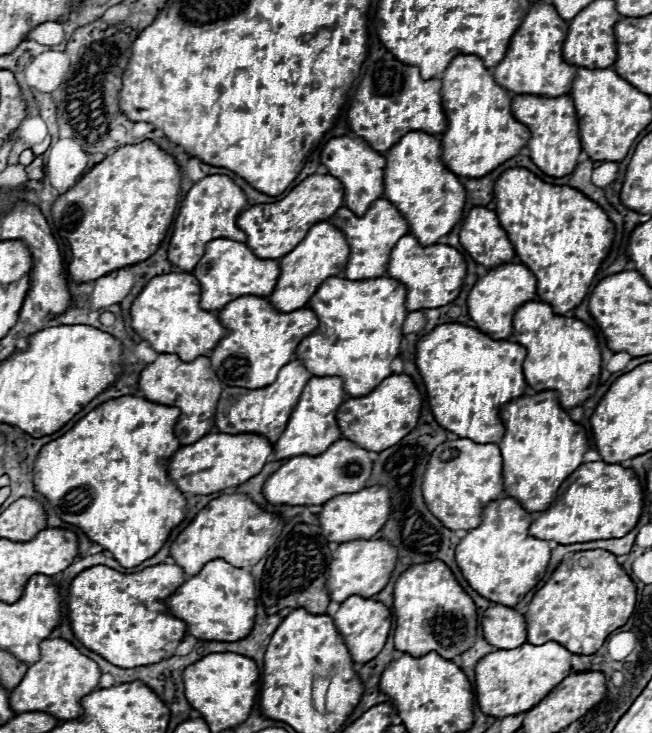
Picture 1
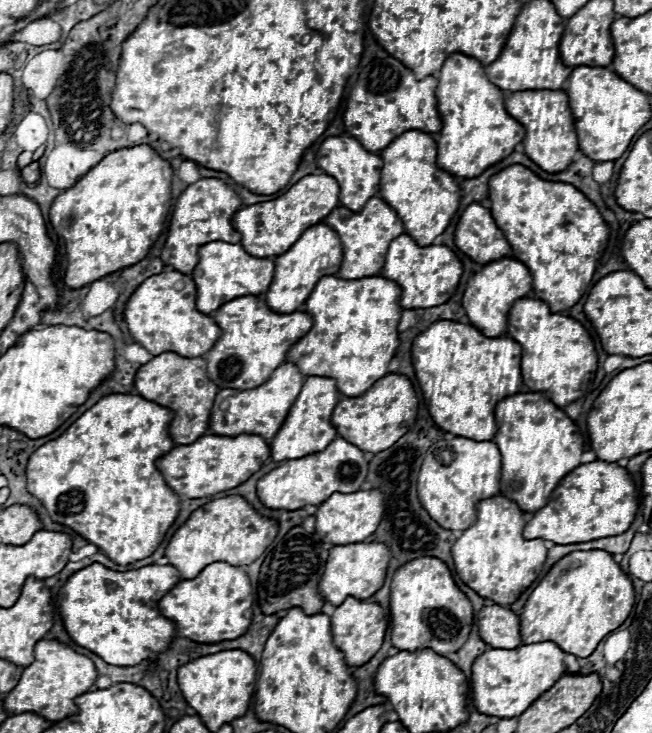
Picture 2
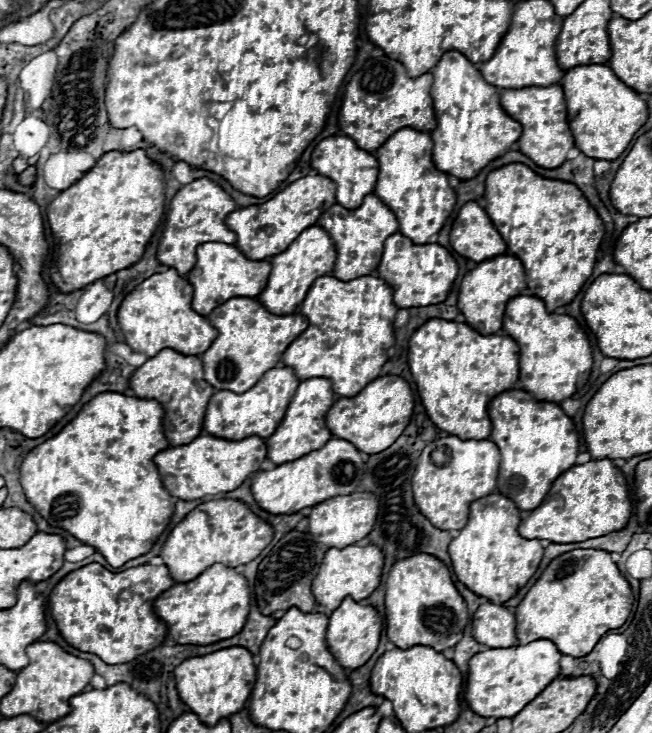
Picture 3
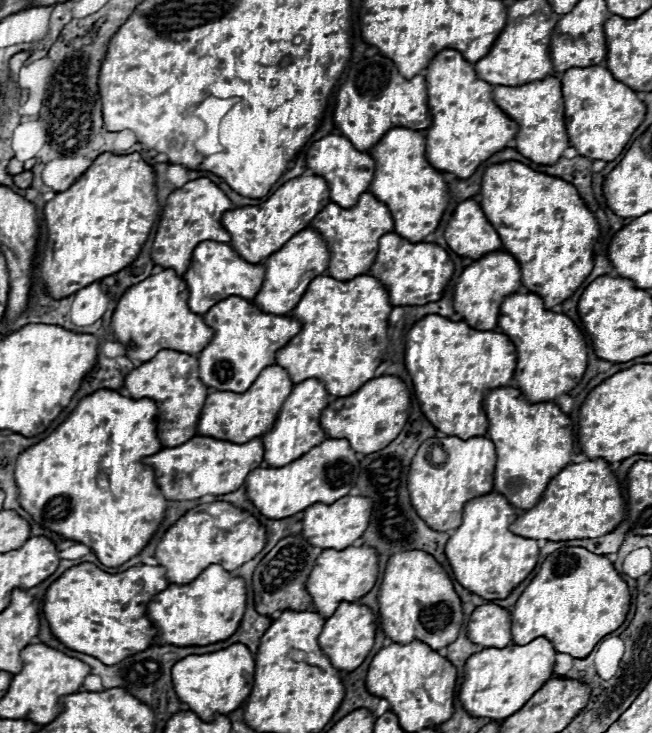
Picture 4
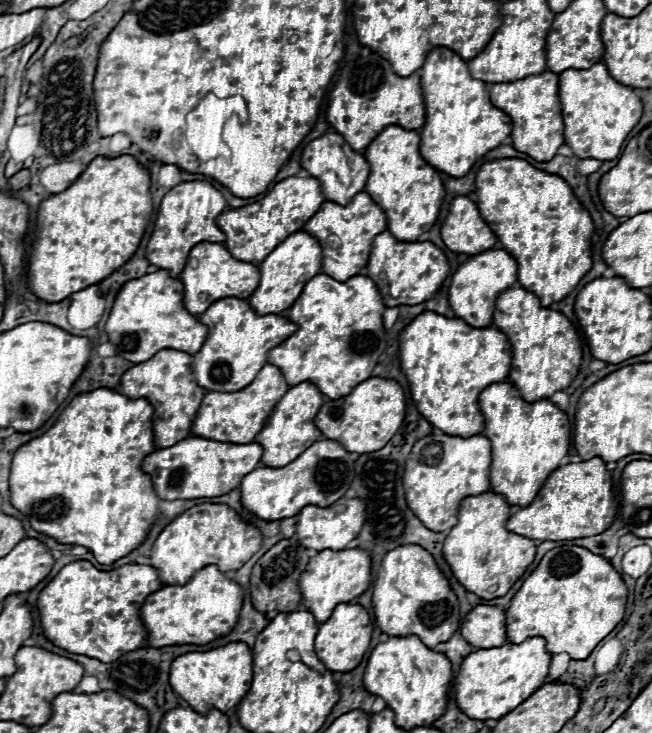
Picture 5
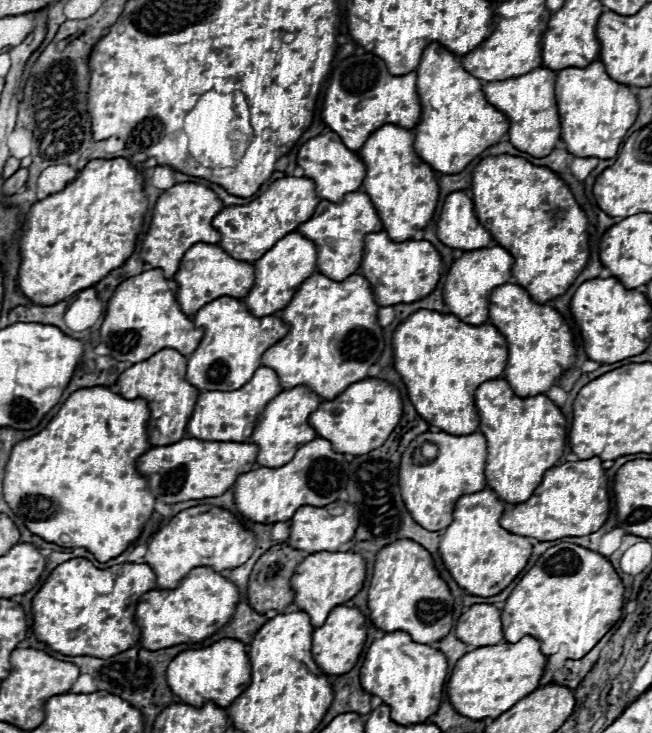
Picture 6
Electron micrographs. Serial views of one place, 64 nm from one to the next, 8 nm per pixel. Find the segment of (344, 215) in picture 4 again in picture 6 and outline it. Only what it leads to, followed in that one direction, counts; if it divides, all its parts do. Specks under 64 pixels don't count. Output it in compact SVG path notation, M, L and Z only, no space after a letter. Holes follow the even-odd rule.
M350 192L344 196L342 202L322 200L316 212L312 214L312 218L296 228L296 232L312 240L318 248L318 262L316 262L318 272L336 282L342 282L348 276L356 274L362 262L362 254L364 254L364 238L368 234L382 232L382 230L384 226L380 222L380 216L376 208L372 206L368 194L364 192Z

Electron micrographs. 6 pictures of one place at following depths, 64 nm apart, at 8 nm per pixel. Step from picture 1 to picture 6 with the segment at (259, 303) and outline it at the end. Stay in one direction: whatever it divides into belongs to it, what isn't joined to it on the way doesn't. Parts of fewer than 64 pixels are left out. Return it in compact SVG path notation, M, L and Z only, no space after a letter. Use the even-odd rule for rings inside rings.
M222 296L198 310L194 316L194 324L202 328L204 338L200 346L188 358L188 382L200 390L220 390L230 392L242 388L254 372L262 366L260 358L268 346L274 346L288 334L290 326L284 324L278 316L256 318L240 298Z

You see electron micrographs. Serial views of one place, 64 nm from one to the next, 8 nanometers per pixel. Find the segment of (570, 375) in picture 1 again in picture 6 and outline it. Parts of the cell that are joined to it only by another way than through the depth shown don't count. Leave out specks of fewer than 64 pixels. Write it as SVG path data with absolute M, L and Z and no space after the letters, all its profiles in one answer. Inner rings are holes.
M504 284L492 292L490 324L494 324L506 338L508 366L504 370L504 378L522 398L546 394L552 386L558 386L560 378L576 360L574 336L566 320L554 308L534 302L518 284Z

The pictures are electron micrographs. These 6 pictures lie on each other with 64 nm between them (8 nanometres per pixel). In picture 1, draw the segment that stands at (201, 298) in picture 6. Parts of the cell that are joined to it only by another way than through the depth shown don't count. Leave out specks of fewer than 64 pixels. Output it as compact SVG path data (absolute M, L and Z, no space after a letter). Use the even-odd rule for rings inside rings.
M218 238L206 246L206 254L196 264L192 274L198 278L202 286L202 308L222 310L228 302L240 296L270 296L280 274L280 264L278 260L258 258L244 242Z

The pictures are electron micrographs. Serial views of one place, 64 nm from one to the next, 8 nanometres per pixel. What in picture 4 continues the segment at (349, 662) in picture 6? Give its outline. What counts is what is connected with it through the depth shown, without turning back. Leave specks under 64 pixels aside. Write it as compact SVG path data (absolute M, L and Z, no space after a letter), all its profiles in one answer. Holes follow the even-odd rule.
M340 602L336 612L324 624L324 630L320 634L320 646L322 646L324 654L328 654L334 668L352 672L372 652L378 626L380 626L380 622L378 622L378 618L372 614L372 610L368 606L358 604L358 602Z

